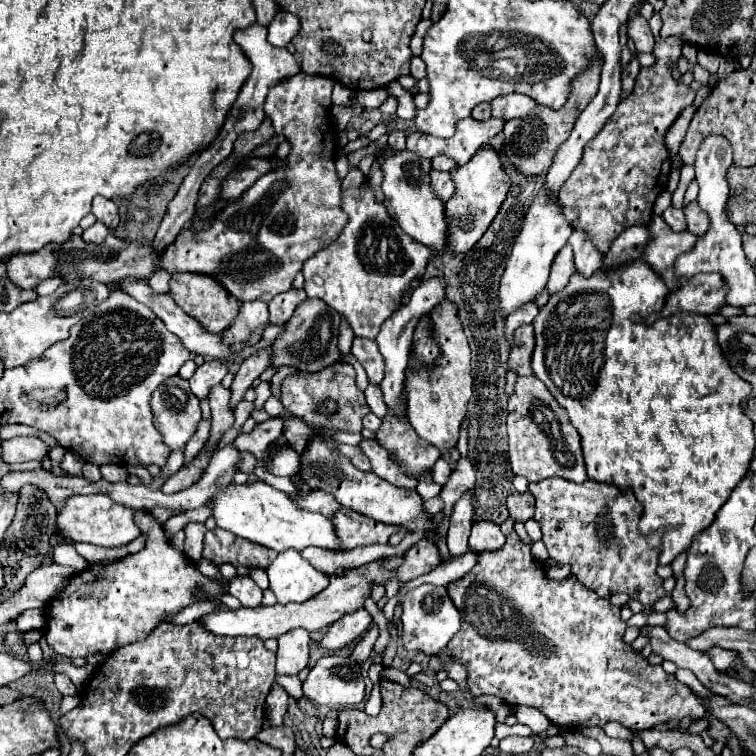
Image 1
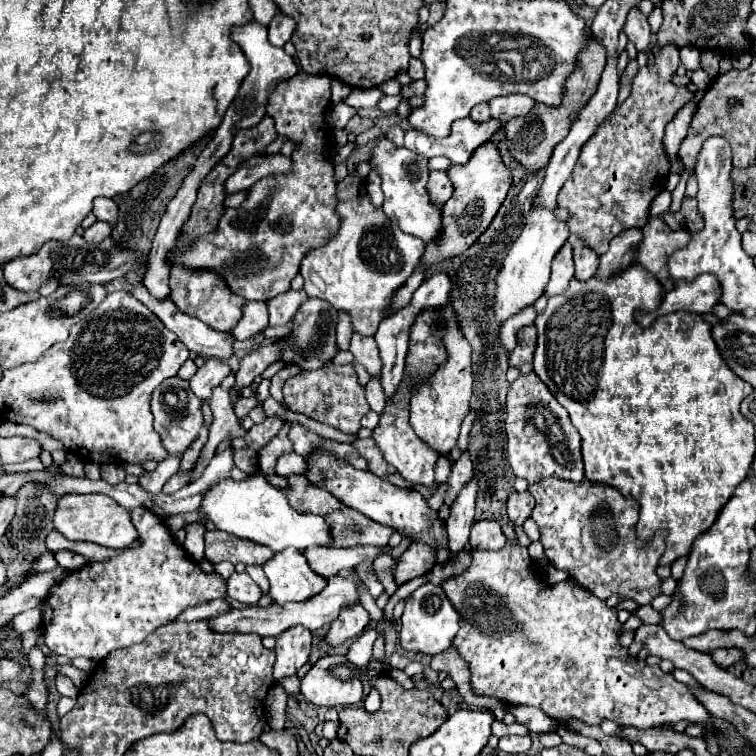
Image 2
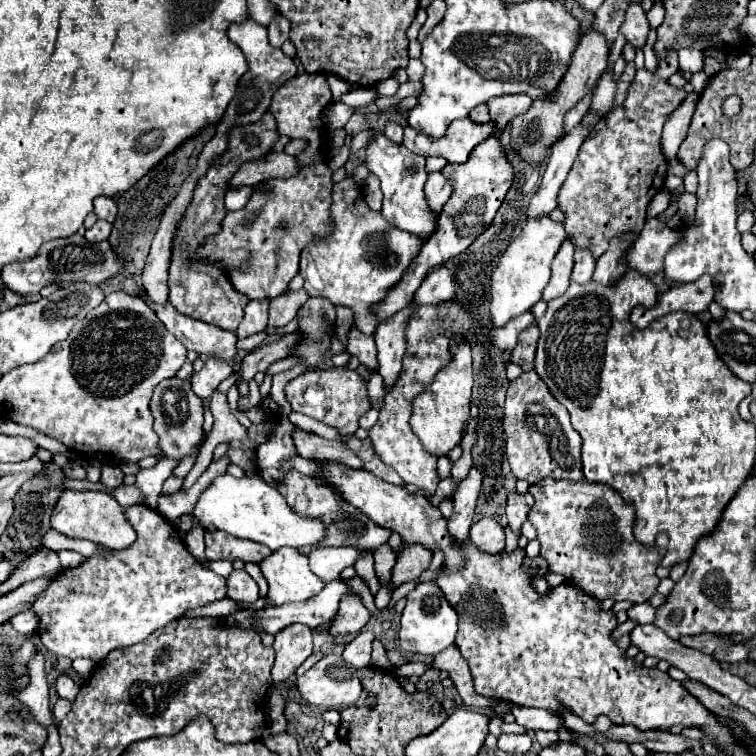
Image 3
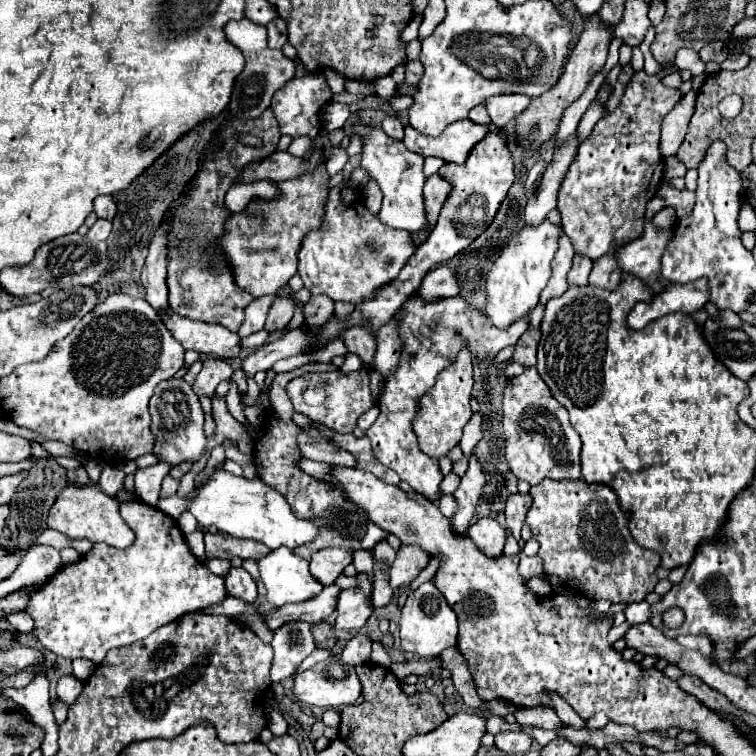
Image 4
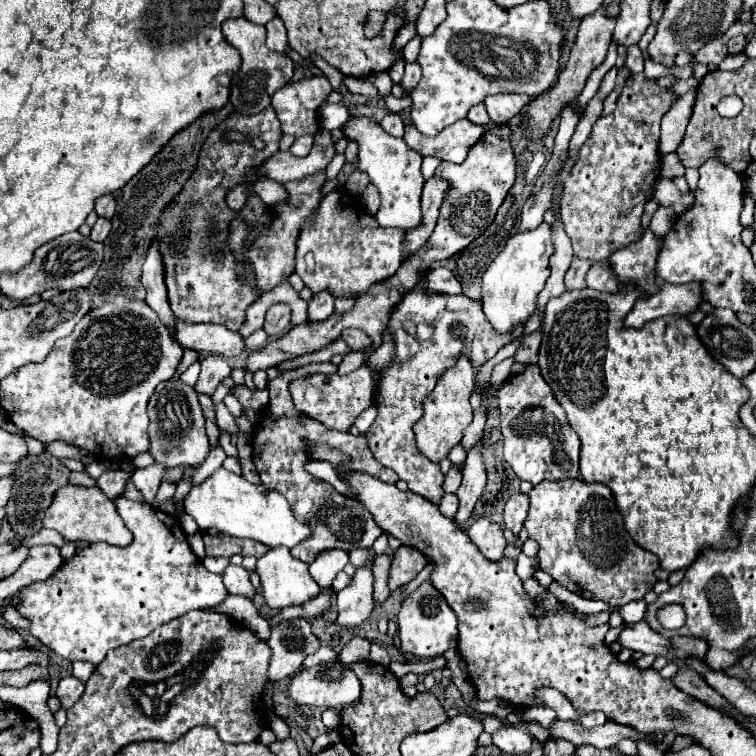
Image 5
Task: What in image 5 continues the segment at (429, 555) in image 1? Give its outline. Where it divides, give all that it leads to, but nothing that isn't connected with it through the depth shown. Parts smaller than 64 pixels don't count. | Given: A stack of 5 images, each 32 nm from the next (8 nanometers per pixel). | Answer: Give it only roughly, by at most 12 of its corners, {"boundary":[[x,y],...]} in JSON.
{"boundary":[[400,546],[392,558],[388,588],[406,586],[426,566],[420,552]]}

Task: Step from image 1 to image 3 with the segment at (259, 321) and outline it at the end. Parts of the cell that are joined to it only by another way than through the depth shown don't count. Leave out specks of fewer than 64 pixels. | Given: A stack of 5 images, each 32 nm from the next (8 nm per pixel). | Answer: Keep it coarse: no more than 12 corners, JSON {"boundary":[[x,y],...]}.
{"boundary":[[250,300],[238,338],[266,330],[270,300]]}

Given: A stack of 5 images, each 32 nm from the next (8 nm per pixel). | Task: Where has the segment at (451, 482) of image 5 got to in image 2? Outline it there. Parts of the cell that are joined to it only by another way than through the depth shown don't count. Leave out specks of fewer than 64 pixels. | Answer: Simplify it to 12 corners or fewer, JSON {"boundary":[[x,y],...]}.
{"boundary":[[447,482],[439,484],[437,492],[427,501],[432,510],[439,511],[448,490]]}

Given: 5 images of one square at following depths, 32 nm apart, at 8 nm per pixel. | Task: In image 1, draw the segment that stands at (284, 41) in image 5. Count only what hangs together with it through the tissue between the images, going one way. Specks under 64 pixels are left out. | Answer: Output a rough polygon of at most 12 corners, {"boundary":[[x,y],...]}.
{"boundary":[[280,10],[268,26],[268,42],[284,48],[298,32],[296,16]]}

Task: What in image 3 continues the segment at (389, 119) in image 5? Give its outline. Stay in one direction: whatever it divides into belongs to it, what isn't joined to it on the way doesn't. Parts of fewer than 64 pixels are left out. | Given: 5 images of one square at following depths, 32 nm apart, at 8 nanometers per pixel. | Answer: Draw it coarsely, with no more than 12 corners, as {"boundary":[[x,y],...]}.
{"boundary":[[388,122],[384,134],[393,142],[403,142],[404,128]]}

